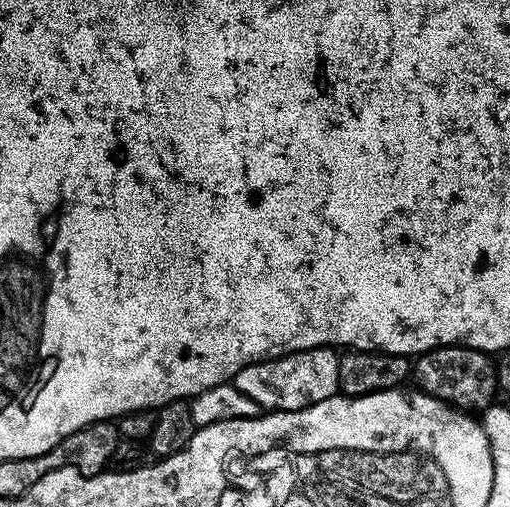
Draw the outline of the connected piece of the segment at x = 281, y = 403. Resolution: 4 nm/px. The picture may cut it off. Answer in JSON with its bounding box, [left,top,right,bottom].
[232,348,339,411]

